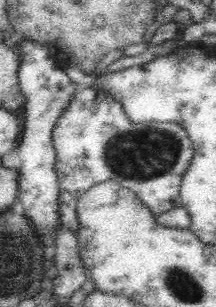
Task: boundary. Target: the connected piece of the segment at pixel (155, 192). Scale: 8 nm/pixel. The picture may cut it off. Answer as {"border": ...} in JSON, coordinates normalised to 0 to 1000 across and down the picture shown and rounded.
{"border":[[[454,303],[435,329],[398,342],[324,342],[259,394],[241,427],[241,466],[259,479],[259,564],[278,596],[278,713],[287,739],[361,765],[361,661],[370,642],[454,596],[528,590],[639,635],[639,648],[713,694],[769,694],[843,668],[833,609],[852,564],[898,518],[898,479],[870,433],[806,401],[602,401],[593,375],[528,316]]]}

